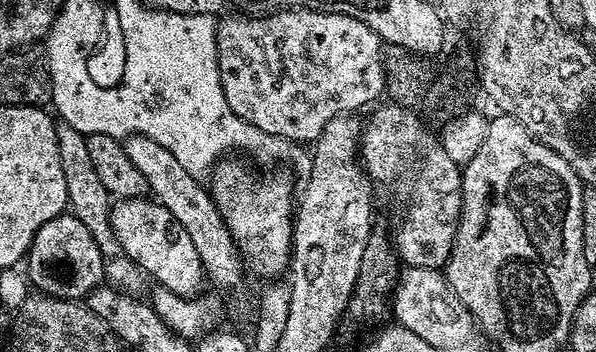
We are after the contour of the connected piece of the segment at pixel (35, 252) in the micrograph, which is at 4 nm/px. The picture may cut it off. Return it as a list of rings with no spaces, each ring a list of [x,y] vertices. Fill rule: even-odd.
[[[73,214],[52,218],[52,222],[44,222],[44,226],[36,230],[36,238],[30,243],[29,260],[29,283],[44,296],[82,302],[104,280],[102,255],[96,246],[96,241],[92,238],[92,234],[88,234],[84,222],[80,222],[80,218],[76,218]]]

